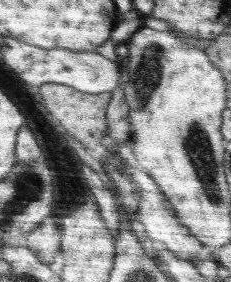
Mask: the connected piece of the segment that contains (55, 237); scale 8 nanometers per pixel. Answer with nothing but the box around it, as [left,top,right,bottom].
[26,218,62,266]

